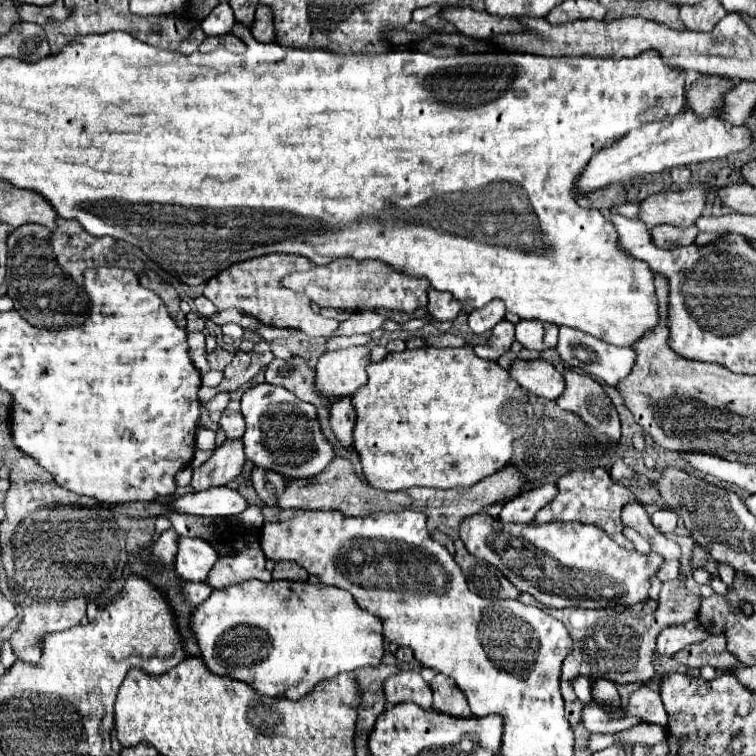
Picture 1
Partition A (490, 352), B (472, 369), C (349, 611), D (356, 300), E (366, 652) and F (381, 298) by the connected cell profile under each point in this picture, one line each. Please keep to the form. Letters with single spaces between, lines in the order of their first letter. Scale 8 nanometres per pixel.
A
B
C E
D F

